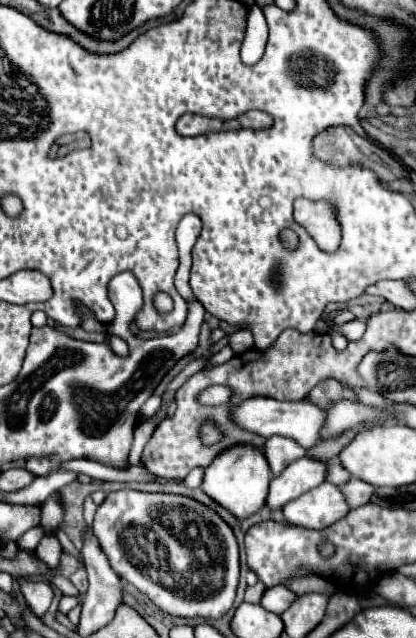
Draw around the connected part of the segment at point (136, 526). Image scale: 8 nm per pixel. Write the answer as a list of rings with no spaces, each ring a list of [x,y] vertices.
[[[117,490],[107,494],[103,504],[99,504],[93,532],[107,554],[111,568],[137,590],[141,590],[163,612],[183,618],[221,618],[233,606],[239,582],[237,538],[231,526],[203,502],[181,494]]]

